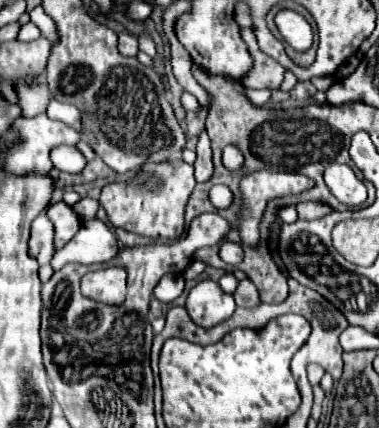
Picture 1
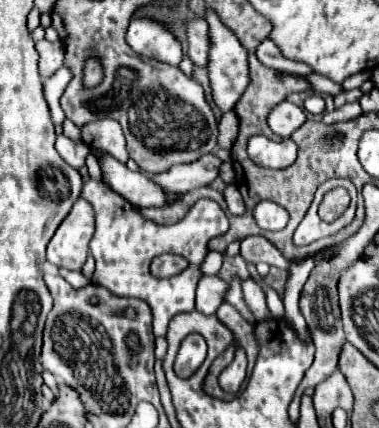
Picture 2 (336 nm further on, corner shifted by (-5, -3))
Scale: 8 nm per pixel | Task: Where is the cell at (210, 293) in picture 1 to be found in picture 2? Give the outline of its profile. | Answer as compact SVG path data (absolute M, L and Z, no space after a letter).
M233 277L231 281L229 281L229 289L227 289L227 293L225 293L225 303L231 303L247 321L255 321L255 317L253 317L253 313L247 309L247 305L245 305L245 301L243 301L243 293L241 293L241 279L239 277Z

